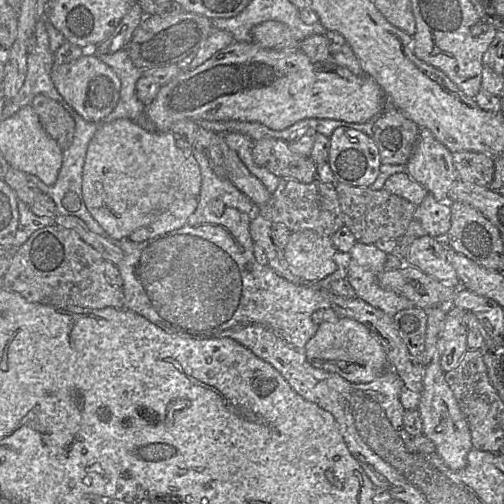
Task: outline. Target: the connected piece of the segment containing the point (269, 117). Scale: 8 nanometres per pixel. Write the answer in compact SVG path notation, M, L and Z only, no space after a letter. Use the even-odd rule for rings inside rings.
M233 41L229 46L214 54L210 59L193 70L182 70L173 80L161 86L154 100L145 106L144 114L154 123L158 132L168 132L171 127L181 120L192 121L245 121L259 122L271 130L284 130L294 123L307 119L334 119L344 122L365 123L374 120L386 109L387 98L381 87L368 75L355 75L349 69L339 66L332 61L314 62L301 49L295 51L266 49L251 41Z

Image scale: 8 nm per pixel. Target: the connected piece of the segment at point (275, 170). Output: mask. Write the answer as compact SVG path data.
M272 137L256 140L253 142L253 160L279 178L312 183L316 179L317 164L310 156L292 152L288 144L289 142Z

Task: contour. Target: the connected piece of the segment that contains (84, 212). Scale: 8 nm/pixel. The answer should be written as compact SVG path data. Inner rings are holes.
M73 113L75 117L75 132L71 145L63 151L63 163L58 174L58 179L54 185L43 185L37 183L37 187L45 194L49 195L55 202L58 215L73 215L82 219L86 225L95 233L106 236L99 223L88 211L82 195L83 168L89 144L101 127L101 122L91 122L83 119L78 113Z

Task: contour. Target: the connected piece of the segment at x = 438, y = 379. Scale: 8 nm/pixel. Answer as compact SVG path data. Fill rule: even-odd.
M451 303L450 305L433 307L426 310L427 331L422 359L423 391L421 392L418 411L422 421L422 434L435 445L435 454L438 455L450 469L460 470L467 465L467 455L472 449L471 433L468 422L445 380L445 372L440 365L440 332L444 326L446 311L452 306Z

